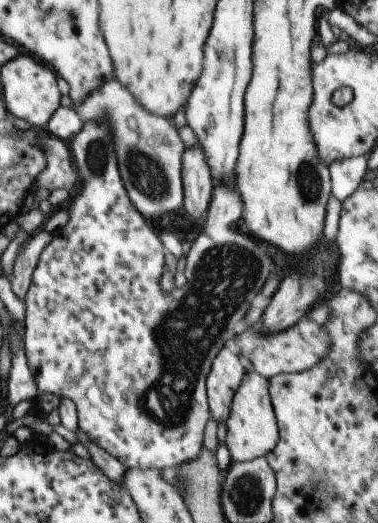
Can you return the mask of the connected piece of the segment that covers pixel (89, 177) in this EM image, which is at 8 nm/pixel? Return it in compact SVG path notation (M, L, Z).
M92 120L92 122L84 123L82 130L68 142L74 166L76 166L78 176L80 176L80 184L77 186L78 192L71 194L74 198L71 198L70 209L67 211L70 220L68 220L66 226L55 232L55 235L52 236L52 242L42 250L28 294L24 298L24 304L26 305L24 319L25 355L38 387L37 394L50 393L64 398L71 398L76 404L78 426L82 432L94 444L98 444L102 450L108 452L110 456L114 456L125 469L161 470L167 466L177 468L180 464L188 462L188 460L194 460L203 448L204 428L206 428L206 422L210 418L208 394L206 394L208 373L213 360L218 356L218 352L224 348L228 340L235 338L244 328L246 312L250 310L256 295L263 289L262 286L264 286L270 270L274 270L274 262L270 260L270 256L266 252L266 244L246 234L245 229L239 224L242 216L242 198L240 198L240 192L238 192L238 182L234 178L232 186L230 184L218 184L213 188L205 224L193 243L193 253L190 261L184 265L184 274L187 278L186 284L181 288L176 287L170 294L164 292L160 284L161 276L166 268L164 264L166 249L156 232L146 224L146 220L140 214L140 211L137 211L137 208L128 198L124 182L120 178L118 155L116 155L116 146L114 146L114 138L112 138L111 132L112 128L108 128L108 124Z

